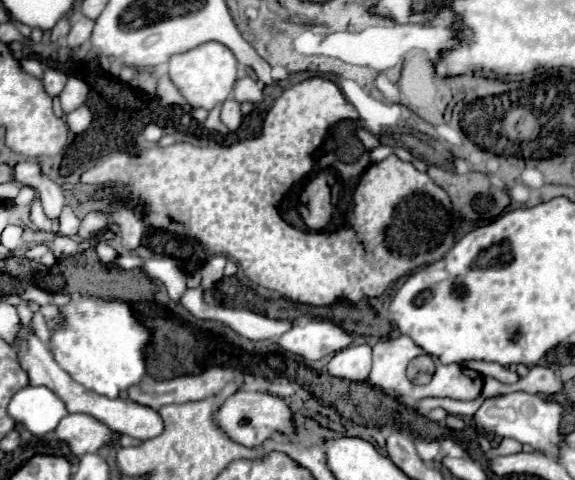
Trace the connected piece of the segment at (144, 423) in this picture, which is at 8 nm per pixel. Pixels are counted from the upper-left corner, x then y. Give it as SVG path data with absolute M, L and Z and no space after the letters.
M22 329L22 345L18 349L18 359L20 365L28 371L30 377L30 385L44 385L48 389L52 389L66 405L68 413L88 413L92 417L96 417L98 421L106 423L110 429L136 437L136 439L152 439L156 435L160 435L160 431L164 431L164 419L160 419L160 413L152 407L140 407L140 403L134 403L130 399L108 399L102 395L96 395L88 389L84 389L82 385L78 385L60 365L56 365L56 359L52 359L52 353L48 351L48 345L42 343L36 335L28 333L28 329Z

